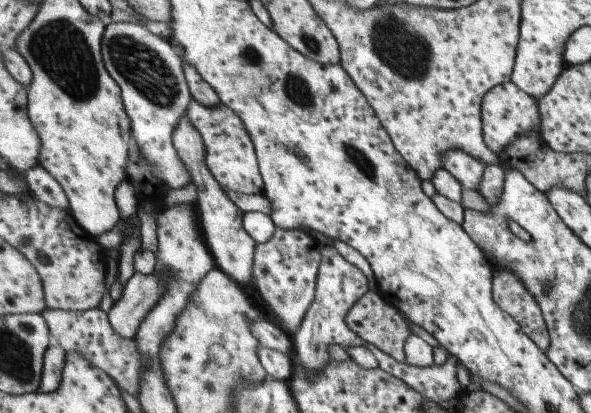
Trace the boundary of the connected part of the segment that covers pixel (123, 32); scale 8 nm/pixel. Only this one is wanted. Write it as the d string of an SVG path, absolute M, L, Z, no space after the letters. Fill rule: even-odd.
M132 22L110 23L102 52L108 72L122 89L124 104L132 119L132 143L151 164L150 174L168 189L190 184L193 180L191 172L173 143L174 131L188 114L194 99L181 56L164 37L156 36L144 25Z

